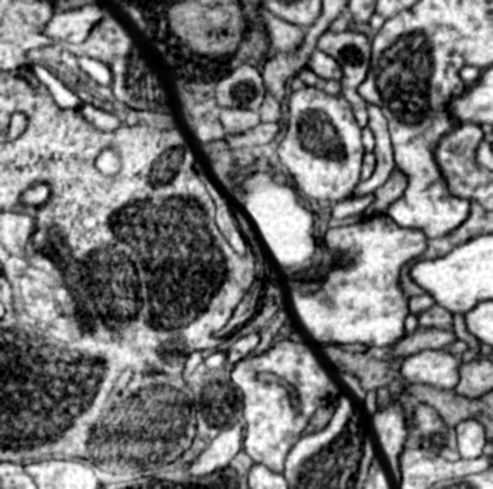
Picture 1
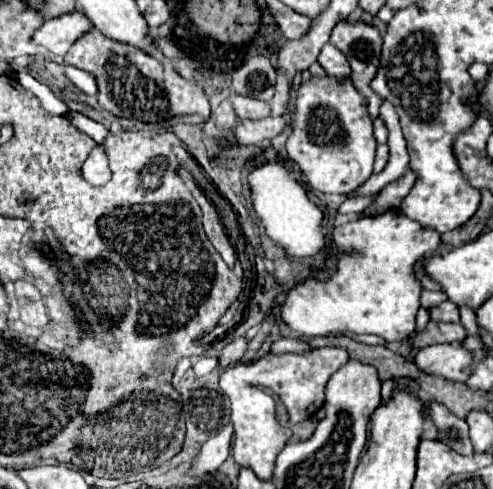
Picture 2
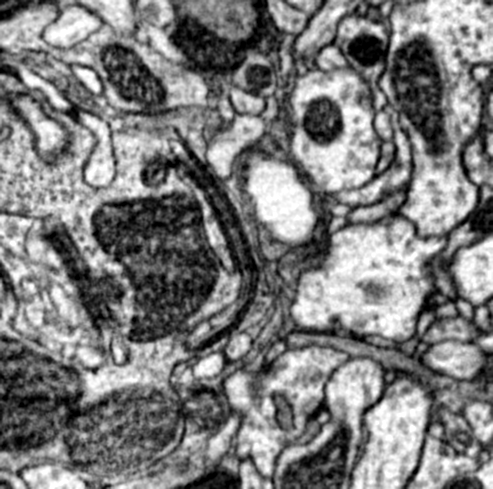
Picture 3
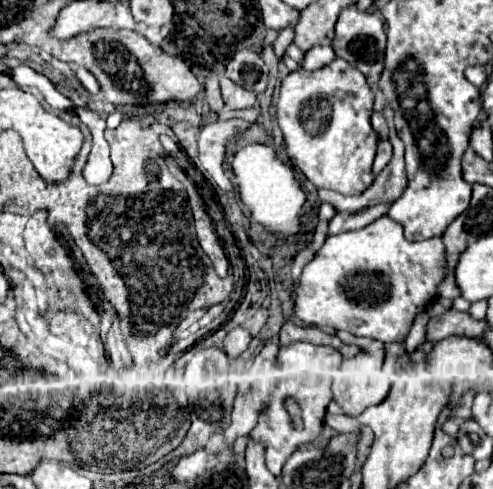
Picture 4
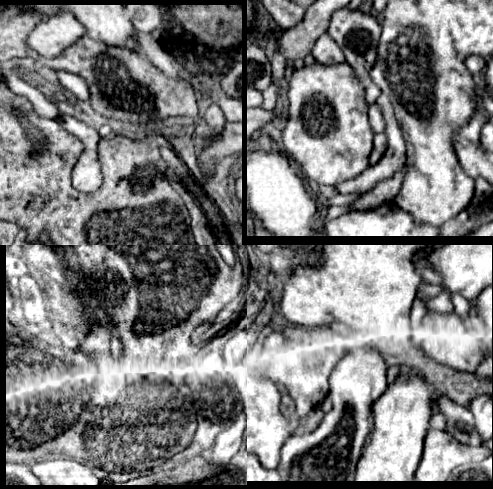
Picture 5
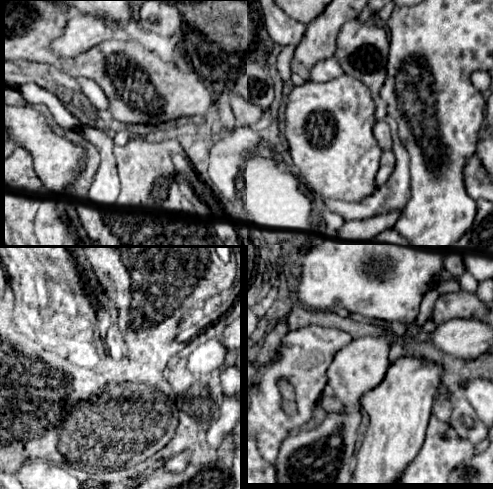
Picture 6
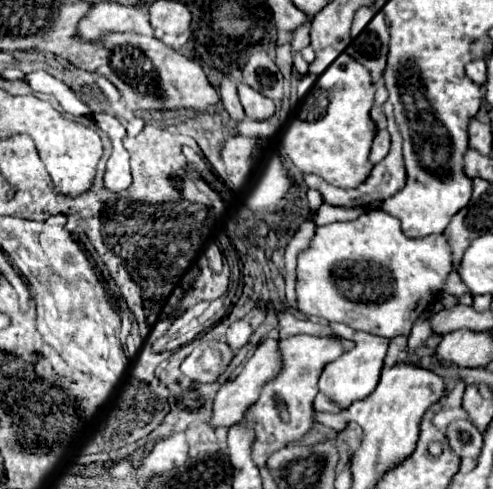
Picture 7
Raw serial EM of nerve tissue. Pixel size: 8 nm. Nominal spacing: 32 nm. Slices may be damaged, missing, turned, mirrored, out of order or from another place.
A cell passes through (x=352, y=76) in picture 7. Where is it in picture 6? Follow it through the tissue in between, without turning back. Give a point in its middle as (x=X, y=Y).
(x=330, y=125)

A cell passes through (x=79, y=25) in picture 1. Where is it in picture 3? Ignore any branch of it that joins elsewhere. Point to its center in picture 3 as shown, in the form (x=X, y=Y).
(x=76, y=23)

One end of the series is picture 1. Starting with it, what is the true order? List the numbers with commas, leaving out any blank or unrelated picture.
1, 2, 5, 3, 6, 4, 7

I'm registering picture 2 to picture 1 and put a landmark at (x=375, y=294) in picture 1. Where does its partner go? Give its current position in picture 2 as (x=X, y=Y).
(x=386, y=288)

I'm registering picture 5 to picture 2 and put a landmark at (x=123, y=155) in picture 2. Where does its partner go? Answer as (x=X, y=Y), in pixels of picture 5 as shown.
(x=112, y=160)

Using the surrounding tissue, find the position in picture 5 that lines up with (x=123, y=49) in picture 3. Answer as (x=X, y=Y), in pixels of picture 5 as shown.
(x=112, y=54)

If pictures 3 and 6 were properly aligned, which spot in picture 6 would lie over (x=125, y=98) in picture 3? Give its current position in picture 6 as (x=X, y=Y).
(x=128, y=112)

